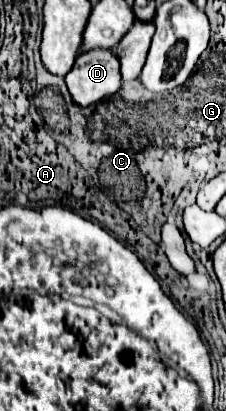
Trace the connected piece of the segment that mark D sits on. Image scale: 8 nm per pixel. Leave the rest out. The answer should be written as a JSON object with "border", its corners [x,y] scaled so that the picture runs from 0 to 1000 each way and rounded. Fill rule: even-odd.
{"border":[[[504,122],[363,127],[336,141],[327,165],[292,180],[292,209],[301,209],[327,248],[354,253],[354,258],[407,258],[407,253],[434,253],[460,238],[487,238],[496,229],[513,229],[540,214],[522,136],[504,131]]]}

